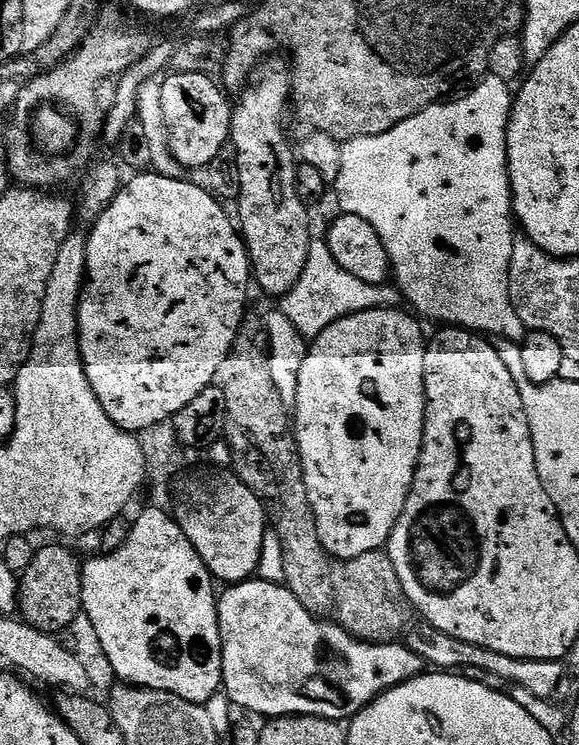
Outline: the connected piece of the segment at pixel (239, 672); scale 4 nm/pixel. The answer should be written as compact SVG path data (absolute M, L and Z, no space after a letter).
M308 614L306 616L264 616L264 620L260 620L260 616L224 616L224 628L220 631L222 634L222 670L224 671L224 678L222 681L222 692L223 695L228 695L227 698L231 703L237 704L238 706L246 706L249 710L254 710L255 713L264 716L265 718L275 718L278 716L313 716L314 718L322 718L323 720L333 719L334 716L334 662L329 657L326 646L323 642L318 642L318 628L316 632L316 624L318 624L317 617Z

